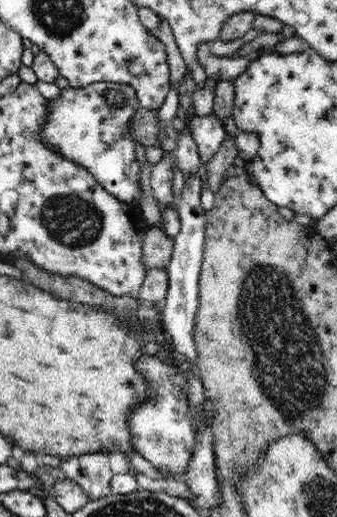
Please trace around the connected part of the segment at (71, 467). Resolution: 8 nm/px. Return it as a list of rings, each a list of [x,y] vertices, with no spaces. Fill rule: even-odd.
[[[103,454],[68,457],[67,461],[60,463],[60,470],[85,491],[89,501],[99,500],[112,494],[110,481],[113,473],[109,467],[109,458]]]

